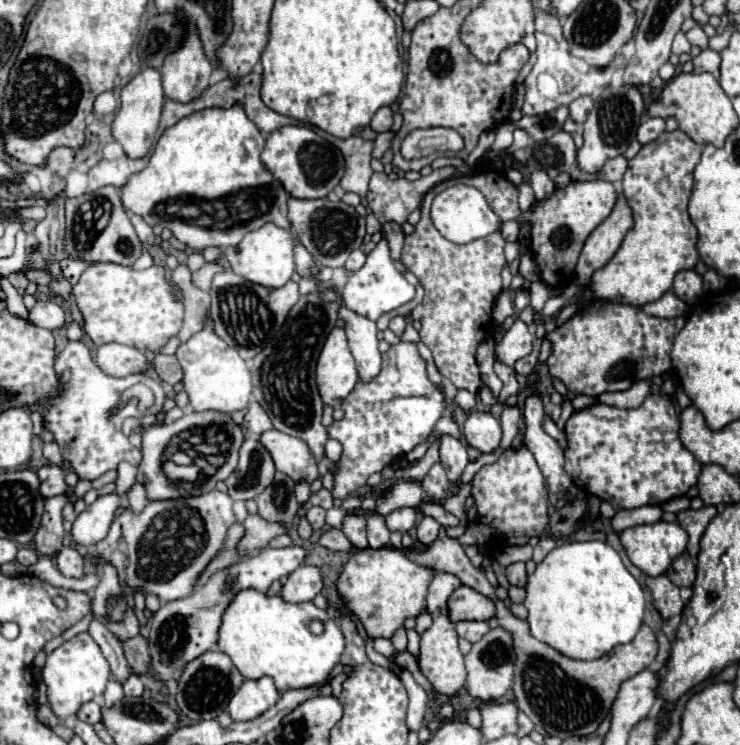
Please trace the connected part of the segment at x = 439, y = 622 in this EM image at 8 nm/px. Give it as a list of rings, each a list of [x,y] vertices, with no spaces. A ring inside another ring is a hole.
[[[439,614],[433,618],[433,624],[429,630],[421,634],[421,654],[419,654],[419,668],[427,676],[427,680],[433,684],[437,694],[453,696],[459,688],[465,684],[465,664],[463,664],[463,654],[459,652],[457,644],[459,636],[455,630],[455,624],[449,620],[447,614]]]

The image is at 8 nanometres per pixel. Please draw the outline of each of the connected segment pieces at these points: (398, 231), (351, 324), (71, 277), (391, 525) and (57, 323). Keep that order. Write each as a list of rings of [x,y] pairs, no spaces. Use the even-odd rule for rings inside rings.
[[[383,224],[383,232],[389,240],[389,246],[391,246],[391,256],[395,260],[399,260],[401,256],[401,248],[403,248],[403,242],[405,242],[405,232],[401,226],[397,224]]]
[[[339,308],[339,316],[347,322],[345,332],[349,338],[351,354],[357,364],[359,382],[369,382],[381,372],[377,326],[375,326],[375,322],[351,312],[349,308]]]
[[[67,256],[65,260],[61,260],[61,272],[63,272],[63,276],[65,276],[71,284],[75,284],[75,282],[79,280],[81,272],[83,272],[89,264],[91,264],[91,262],[87,262],[87,260],[79,260],[79,258]]]
[[[399,508],[399,510],[393,510],[387,516],[387,528],[391,532],[395,532],[395,530],[409,532],[415,524],[417,524],[417,512],[415,512],[415,508]]]
[[[37,300],[35,306],[29,310],[29,320],[35,326],[55,330],[55,328],[61,328],[65,324],[65,314],[63,314],[63,308],[57,302]]]

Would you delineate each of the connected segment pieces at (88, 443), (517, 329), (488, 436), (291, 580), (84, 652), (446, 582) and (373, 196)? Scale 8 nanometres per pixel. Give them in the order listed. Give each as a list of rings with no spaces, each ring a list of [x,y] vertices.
[[[81,340],[67,342],[63,352],[55,360],[55,370],[57,370],[65,390],[61,396],[47,400],[45,410],[43,410],[43,420],[45,420],[45,428],[55,436],[55,442],[61,446],[63,454],[65,456],[73,454],[73,470],[77,472],[77,476],[81,480],[91,482],[91,480],[99,478],[101,474],[105,474],[107,470],[117,468],[117,464],[121,460],[127,460],[137,466],[141,462],[141,452],[131,446],[129,438],[125,438],[125,434],[121,432],[121,422],[127,416],[141,416],[141,412],[137,410],[135,404],[127,404],[115,416],[111,416],[109,412],[117,404],[121,392],[127,390],[129,386],[133,386],[135,382],[143,382],[145,386],[149,386],[153,390],[155,404],[151,406],[149,412],[159,412],[165,402],[165,394],[163,394],[163,388],[159,386],[159,382],[155,382],[147,374],[135,374],[135,376],[127,376],[127,378],[107,376],[95,364],[91,350]]]
[[[515,320],[515,324],[505,332],[503,340],[497,344],[495,352],[497,358],[507,366],[513,366],[519,358],[533,352],[533,336],[529,334],[527,324],[523,320]]]
[[[473,412],[469,414],[463,436],[469,446],[479,452],[495,452],[501,444],[501,426],[499,420],[493,418],[489,412]]]
[[[299,566],[295,572],[289,574],[287,582],[283,584],[281,598],[285,602],[309,602],[317,592],[321,592],[321,572],[315,566]]]
[[[87,632],[77,634],[75,638],[63,642],[59,648],[55,648],[51,654],[47,654],[47,662],[43,666],[43,682],[47,686],[47,700],[49,700],[53,714],[59,720],[67,720],[69,716],[75,716],[77,710],[85,702],[99,698],[103,694],[109,678],[111,678],[109,664],[103,658],[95,640]]]
[[[437,572],[427,594],[427,612],[437,612],[446,607],[447,601],[452,592],[461,586],[461,582],[446,572]]]
[[[443,166],[443,168],[437,168],[433,170],[429,176],[421,176],[419,180],[415,182],[409,182],[405,178],[397,178],[397,180],[391,180],[385,172],[373,172],[371,176],[371,184],[369,184],[369,194],[367,194],[367,202],[369,202],[369,208],[371,212],[375,214],[375,218],[379,222],[397,222],[397,224],[405,224],[407,222],[407,216],[421,206],[421,200],[423,196],[427,194],[429,188],[433,188],[435,184],[447,180],[447,178],[453,178],[457,172],[457,168],[453,166]]]

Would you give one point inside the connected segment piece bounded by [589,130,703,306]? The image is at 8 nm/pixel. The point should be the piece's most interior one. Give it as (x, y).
(657, 185)

